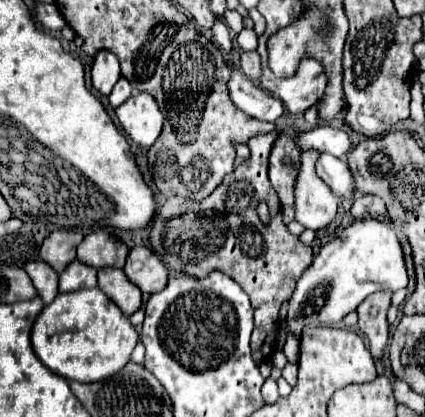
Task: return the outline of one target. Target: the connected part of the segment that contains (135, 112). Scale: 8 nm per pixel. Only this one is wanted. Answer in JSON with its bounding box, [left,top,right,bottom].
[116,93,164,147]

